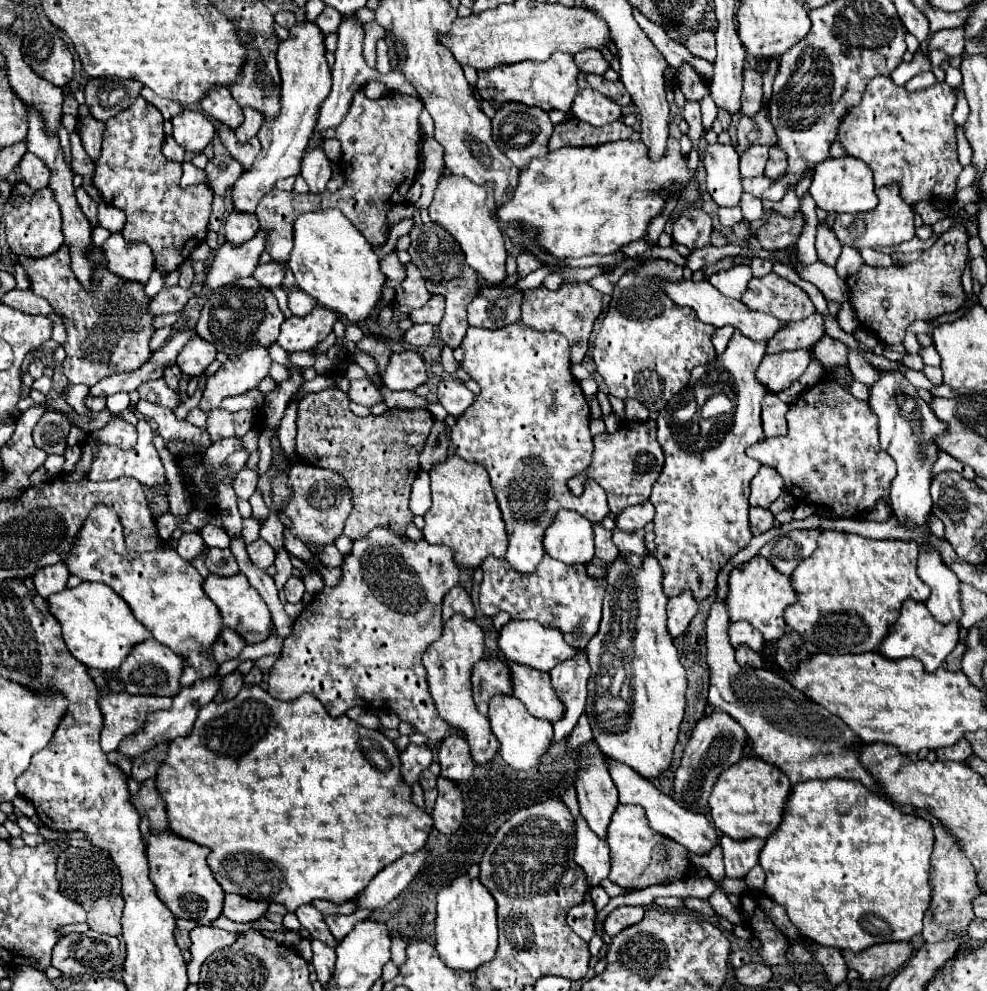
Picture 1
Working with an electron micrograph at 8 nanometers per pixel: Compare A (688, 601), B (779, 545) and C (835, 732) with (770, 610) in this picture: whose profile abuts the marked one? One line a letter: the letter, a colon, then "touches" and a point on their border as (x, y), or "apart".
A: apart
B: touches (773, 565)
C: touches (728, 610)

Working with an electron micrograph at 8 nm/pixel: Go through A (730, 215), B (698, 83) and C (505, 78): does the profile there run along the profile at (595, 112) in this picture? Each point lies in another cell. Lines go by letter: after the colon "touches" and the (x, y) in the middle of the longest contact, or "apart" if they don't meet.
A: apart
B: apart
C: touches (573, 99)

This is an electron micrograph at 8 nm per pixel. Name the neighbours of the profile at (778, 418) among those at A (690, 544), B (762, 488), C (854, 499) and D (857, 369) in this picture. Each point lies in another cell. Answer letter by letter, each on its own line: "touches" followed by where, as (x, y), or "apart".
A: touches (760, 415)
B: apart
C: touches (786, 423)
D: apart

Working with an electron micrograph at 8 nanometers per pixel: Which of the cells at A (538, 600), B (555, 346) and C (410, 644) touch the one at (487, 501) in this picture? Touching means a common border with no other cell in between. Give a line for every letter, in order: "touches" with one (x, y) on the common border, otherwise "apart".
A: touches (491, 556)
B: touches (493, 494)
C: touches (445, 546)

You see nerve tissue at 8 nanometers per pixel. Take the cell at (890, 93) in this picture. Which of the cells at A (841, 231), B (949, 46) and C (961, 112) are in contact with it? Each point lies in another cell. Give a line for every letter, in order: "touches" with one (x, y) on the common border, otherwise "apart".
A: touches (898, 191)
B: apart
C: touches (953, 110)

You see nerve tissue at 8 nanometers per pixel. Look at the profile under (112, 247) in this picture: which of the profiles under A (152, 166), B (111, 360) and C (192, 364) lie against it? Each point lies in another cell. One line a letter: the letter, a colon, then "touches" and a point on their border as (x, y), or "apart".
A: touches (141, 242)
B: touches (116, 274)
C: apart

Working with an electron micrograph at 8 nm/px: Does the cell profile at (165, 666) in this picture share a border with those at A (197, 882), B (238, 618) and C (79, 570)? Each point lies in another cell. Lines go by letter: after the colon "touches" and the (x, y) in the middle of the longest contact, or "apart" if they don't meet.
A: apart
B: apart
C: touches (173, 652)

